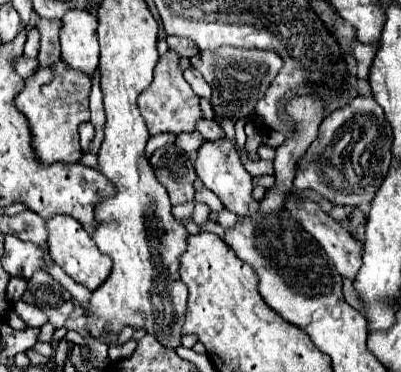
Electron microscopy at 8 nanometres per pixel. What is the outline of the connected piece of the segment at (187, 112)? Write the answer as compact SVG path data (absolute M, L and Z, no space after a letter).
M168 50L164 56L160 56L156 68L154 68L154 80L152 84L138 96L138 110L142 118L146 120L146 128L150 136L162 134L162 132L192 132L196 122L204 118L200 108L198 94L190 88L190 84L182 78L180 70L180 56L174 50Z

